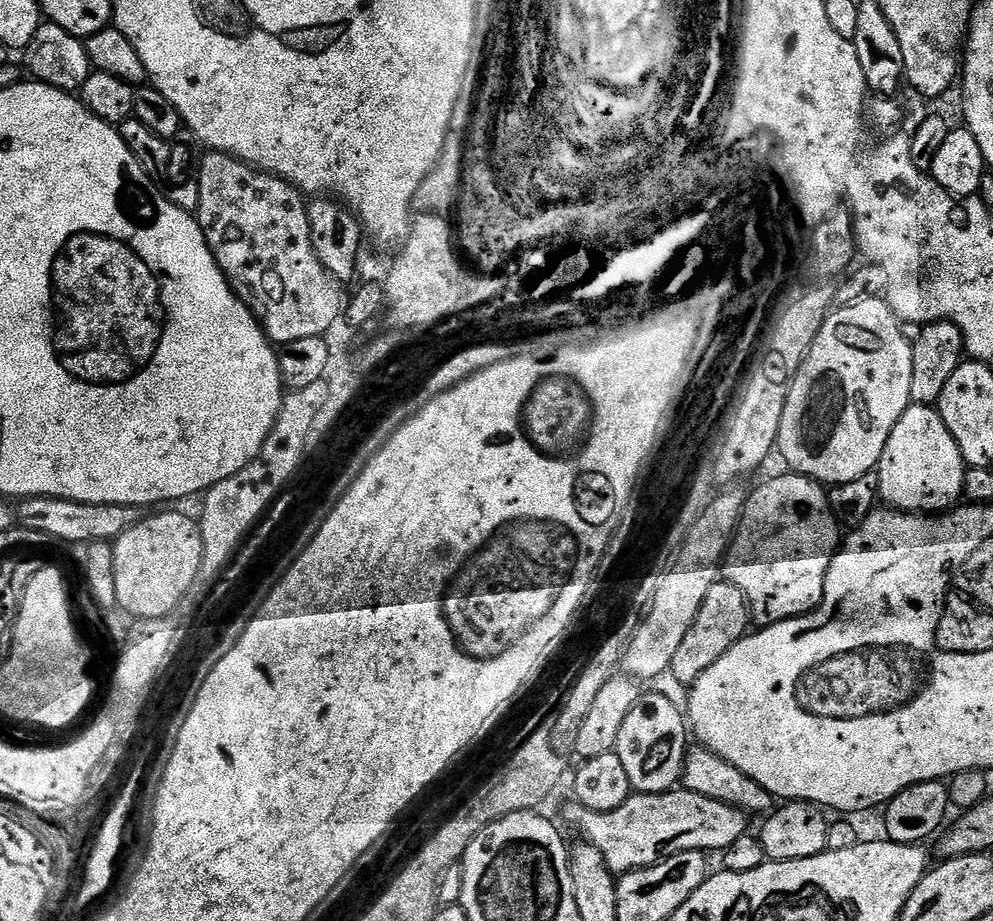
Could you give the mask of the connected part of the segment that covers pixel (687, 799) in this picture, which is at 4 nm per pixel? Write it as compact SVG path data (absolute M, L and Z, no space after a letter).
M687 790L633 794L618 806L618 810L609 812L591 812L578 803L569 804L565 818L584 835L581 837L587 843L600 851L606 866L614 874L649 868L679 852L719 853L749 831L749 813Z

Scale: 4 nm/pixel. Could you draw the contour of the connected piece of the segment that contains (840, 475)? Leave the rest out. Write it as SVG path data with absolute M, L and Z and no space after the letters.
M880 298L857 300L854 304L845 304L837 307L835 310L829 311L827 318L824 319L822 330L818 330L818 334L814 338L810 350L804 355L803 362L800 363L800 369L796 371L796 375L793 376L792 382L788 386L786 406L782 410L782 418L780 419L780 429L778 430L778 438L776 439L778 456L780 452L781 458L792 467L789 469L795 475L808 476L811 480L815 480L825 486L831 486L841 484L842 482L854 482L854 478L862 478L869 475L879 465L882 458L882 450L886 446L886 442L890 438L890 434L894 430L898 418L902 418L902 414L908 408L908 405L912 403L912 395L910 394L912 341L904 337L900 326L901 321L896 319L892 309Z

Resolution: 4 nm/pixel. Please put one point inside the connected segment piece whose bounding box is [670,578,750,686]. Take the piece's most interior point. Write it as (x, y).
(723, 621)

